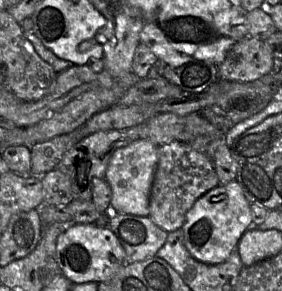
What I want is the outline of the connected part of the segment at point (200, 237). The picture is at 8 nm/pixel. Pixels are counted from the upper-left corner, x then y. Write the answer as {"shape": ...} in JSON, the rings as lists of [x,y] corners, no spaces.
{"shape":[[[236,179],[226,185],[218,185],[200,197],[187,212],[182,227],[184,245],[189,253],[209,265],[226,261],[243,234],[252,227],[250,205]]]}

